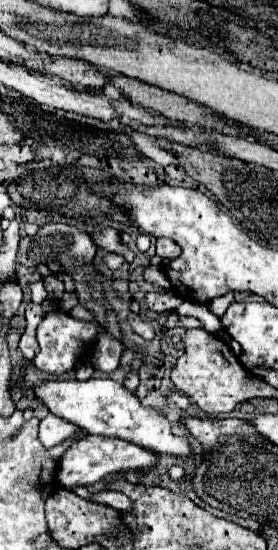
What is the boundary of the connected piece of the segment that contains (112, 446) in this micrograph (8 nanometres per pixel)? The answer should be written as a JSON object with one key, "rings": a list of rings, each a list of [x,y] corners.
{"rings":[[[91,436],[83,438],[83,442],[73,442],[71,450],[63,454],[63,462],[59,462],[59,474],[57,480],[65,488],[73,486],[89,486],[101,480],[107,474],[113,472],[125,472],[125,470],[145,470],[157,466],[157,456],[149,450],[143,450],[131,442],[123,442],[119,438],[103,438],[103,436]]]}

